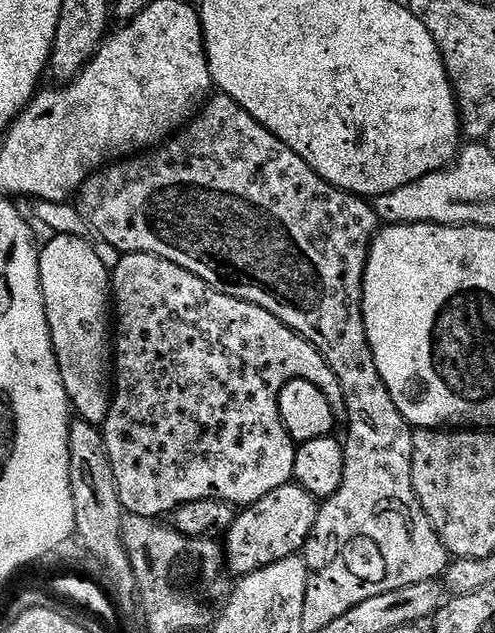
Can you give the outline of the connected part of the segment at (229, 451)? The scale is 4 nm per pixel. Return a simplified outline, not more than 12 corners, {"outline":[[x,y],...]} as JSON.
{"outline":[[163,254],[110,271],[118,497],[294,479],[321,348]]}

